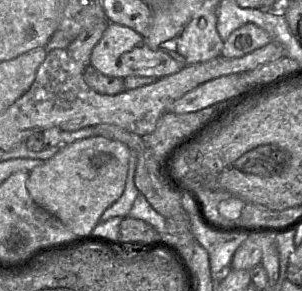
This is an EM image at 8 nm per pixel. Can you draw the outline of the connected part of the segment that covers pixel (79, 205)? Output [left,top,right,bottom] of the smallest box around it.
[27,136,131,235]

